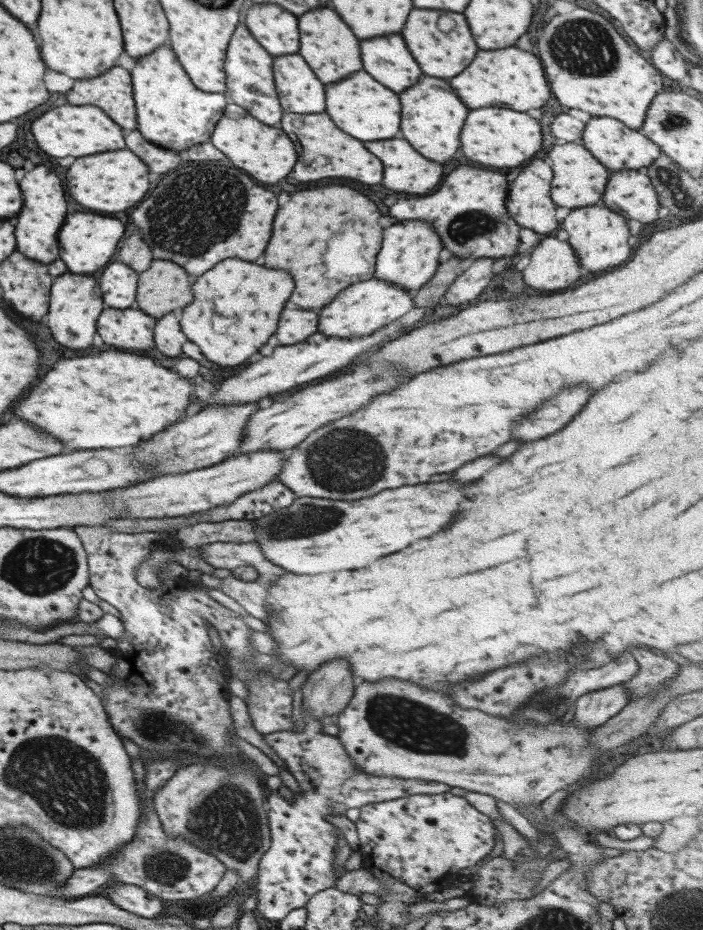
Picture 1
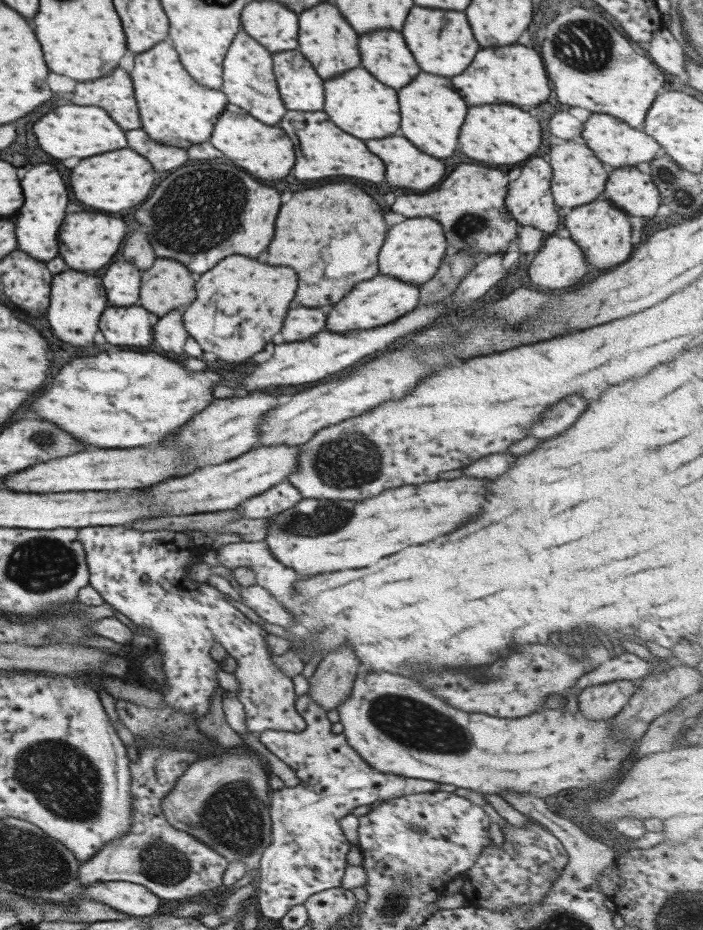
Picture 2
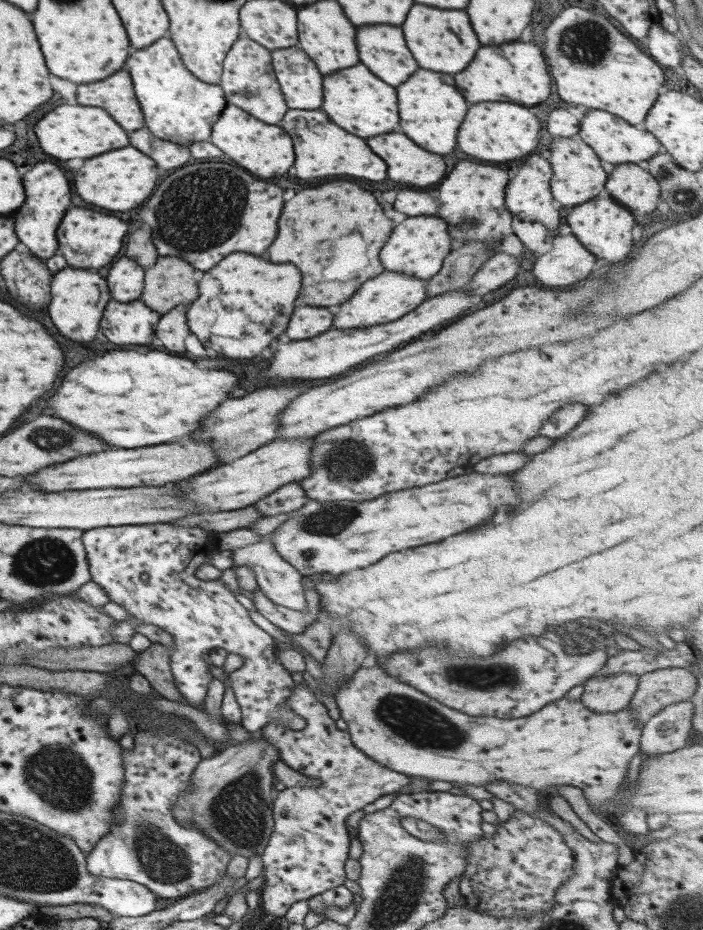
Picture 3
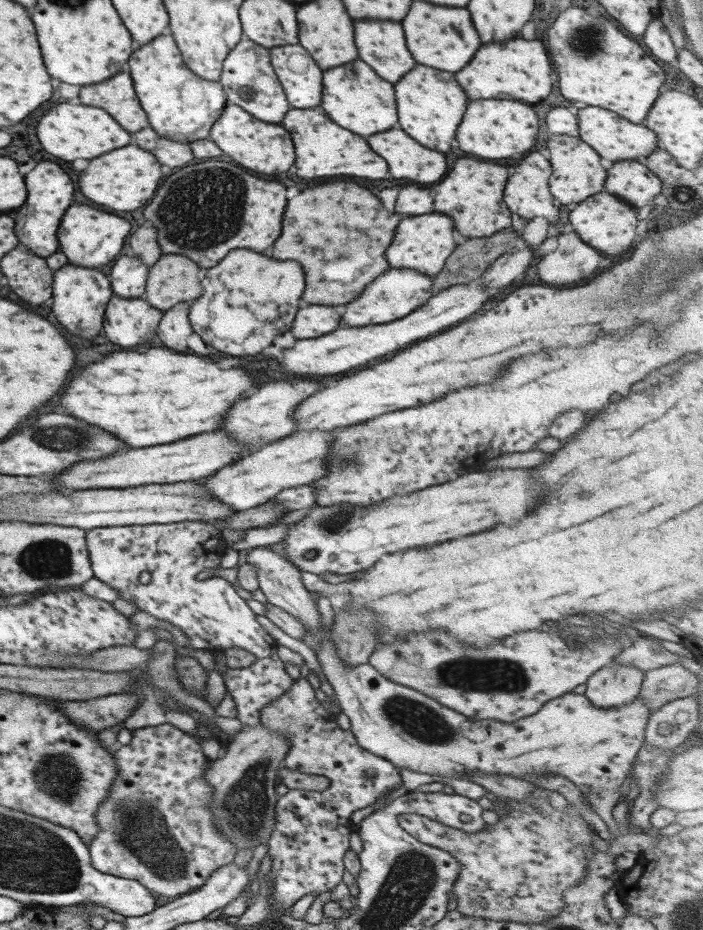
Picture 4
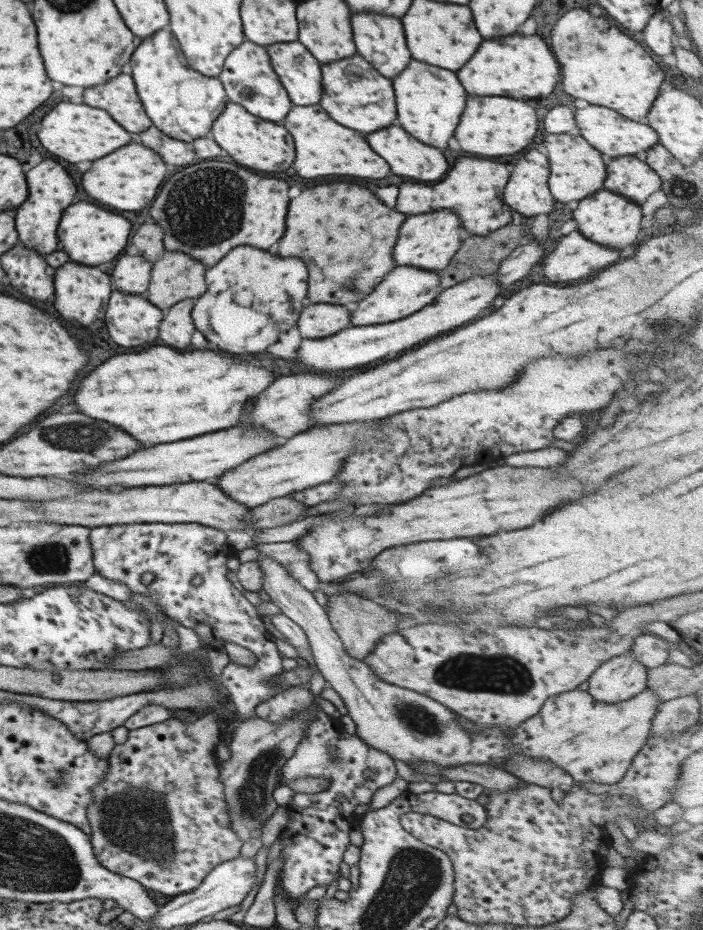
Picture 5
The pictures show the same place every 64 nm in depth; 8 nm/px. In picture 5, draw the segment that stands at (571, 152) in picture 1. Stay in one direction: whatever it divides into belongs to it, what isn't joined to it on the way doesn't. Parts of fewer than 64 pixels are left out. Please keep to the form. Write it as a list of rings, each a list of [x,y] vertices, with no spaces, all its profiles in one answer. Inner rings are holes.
[[[549,134],[545,138],[545,154],[549,160],[549,192],[555,201],[566,204],[579,200],[602,188],[606,170],[601,153],[581,136]]]

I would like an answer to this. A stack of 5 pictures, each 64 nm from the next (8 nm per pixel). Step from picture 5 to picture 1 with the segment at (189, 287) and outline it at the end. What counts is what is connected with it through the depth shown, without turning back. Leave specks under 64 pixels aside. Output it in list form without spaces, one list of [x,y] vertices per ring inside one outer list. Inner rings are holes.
[[[153,259],[147,270],[137,275],[133,306],[155,320],[164,314],[179,312],[193,298],[191,282],[181,266]]]

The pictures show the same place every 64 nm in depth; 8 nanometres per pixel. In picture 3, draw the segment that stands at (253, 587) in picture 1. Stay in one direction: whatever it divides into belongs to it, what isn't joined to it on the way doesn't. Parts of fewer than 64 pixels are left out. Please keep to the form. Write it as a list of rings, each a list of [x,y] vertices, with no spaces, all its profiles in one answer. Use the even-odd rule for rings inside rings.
[[[304,588],[303,597],[305,598],[305,611],[295,611],[284,606],[279,606],[271,602],[258,589],[251,590],[253,604],[256,611],[264,616],[273,626],[277,626],[289,634],[299,634],[306,627],[309,627],[316,619],[318,614],[319,596],[313,588]]]

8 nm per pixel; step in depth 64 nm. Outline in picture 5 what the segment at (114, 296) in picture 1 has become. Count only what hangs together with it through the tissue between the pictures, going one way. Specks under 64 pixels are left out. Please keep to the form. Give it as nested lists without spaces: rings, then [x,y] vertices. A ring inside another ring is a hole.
[[[121,256],[111,275],[117,290],[127,294],[144,295],[149,282],[152,262],[142,256]]]

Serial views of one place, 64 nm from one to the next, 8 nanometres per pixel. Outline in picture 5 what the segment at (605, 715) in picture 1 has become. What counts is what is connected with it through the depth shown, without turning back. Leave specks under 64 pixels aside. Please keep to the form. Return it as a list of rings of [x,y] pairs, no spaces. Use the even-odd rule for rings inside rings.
[[[627,652],[602,662],[590,675],[586,693],[595,701],[614,703],[639,694],[647,682],[648,668]]]

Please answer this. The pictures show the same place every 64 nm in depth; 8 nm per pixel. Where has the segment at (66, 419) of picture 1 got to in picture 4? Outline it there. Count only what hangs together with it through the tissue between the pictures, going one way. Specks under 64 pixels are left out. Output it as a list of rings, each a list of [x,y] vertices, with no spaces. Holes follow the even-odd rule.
[[[151,348],[147,352],[113,352],[97,364],[89,364],[71,378],[71,386],[61,394],[61,406],[69,416],[101,426],[103,430],[121,438],[129,448],[145,448],[155,444],[175,442],[193,434],[211,432],[219,428],[219,422],[227,408],[245,392],[259,388],[261,380],[245,372],[243,368],[219,368],[213,360],[195,354],[177,354],[167,348]]]

